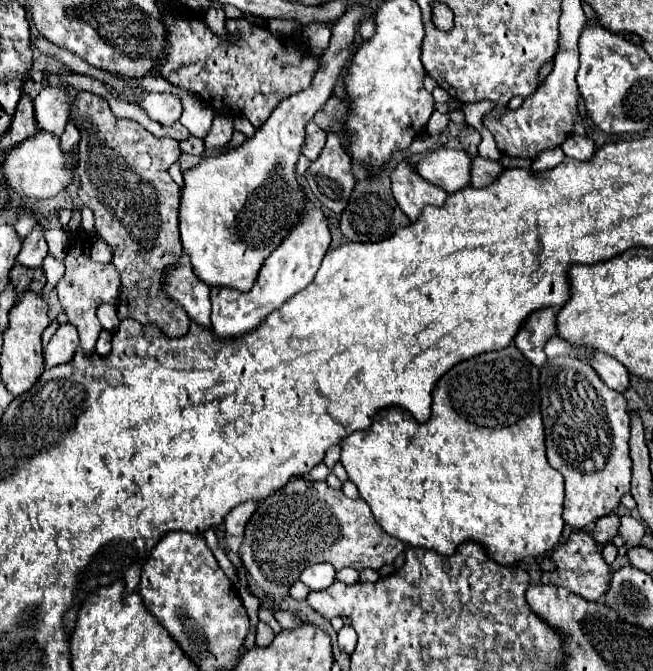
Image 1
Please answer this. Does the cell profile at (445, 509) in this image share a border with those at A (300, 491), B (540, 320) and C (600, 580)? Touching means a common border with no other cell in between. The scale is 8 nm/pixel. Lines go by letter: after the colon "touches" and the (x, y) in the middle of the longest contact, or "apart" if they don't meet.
A: touches (380, 524)
B: touches (526, 356)
C: touches (553, 547)

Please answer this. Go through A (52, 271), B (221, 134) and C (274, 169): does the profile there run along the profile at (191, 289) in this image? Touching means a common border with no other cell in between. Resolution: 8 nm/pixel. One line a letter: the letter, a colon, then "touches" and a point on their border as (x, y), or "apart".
A: apart
B: apart
C: touches (196, 275)

